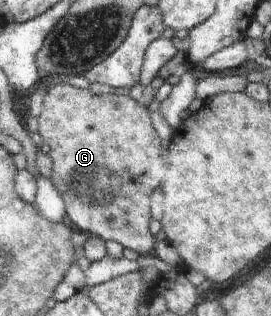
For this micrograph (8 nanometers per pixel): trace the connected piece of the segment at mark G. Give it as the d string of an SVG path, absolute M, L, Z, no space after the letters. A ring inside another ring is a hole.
M55 85L44 95L43 112L38 118L39 134L51 149L53 174L50 179L66 204L67 222L86 235L97 235L106 241L117 241L139 255L154 255L157 242L149 230L151 194L161 189L165 174L163 144L153 128L151 114L138 100L128 95L91 94L89 90Z

